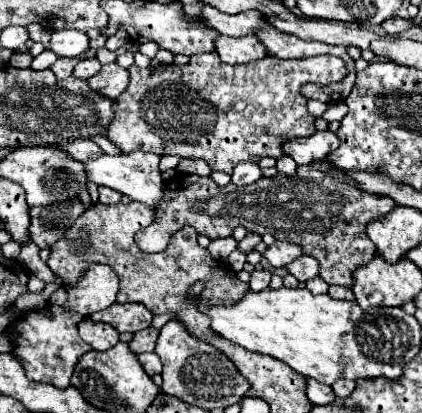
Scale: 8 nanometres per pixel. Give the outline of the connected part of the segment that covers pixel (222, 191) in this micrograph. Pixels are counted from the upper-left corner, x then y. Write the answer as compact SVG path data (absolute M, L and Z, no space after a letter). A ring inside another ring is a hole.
M300 165L294 175L278 173L276 177L262 177L256 183L242 185L242 187L238 187L234 183L228 183L226 187L220 187L210 177L178 173L174 179L170 179L166 183L166 199L162 199L162 207L154 207L154 215L156 215L154 223L136 233L136 243L142 251L156 253L156 251L164 251L168 241L170 241L170 235L174 231L178 231L180 227L186 227L186 225L194 227L198 233L202 233L210 239L230 237L232 229L242 225L248 231L254 231L254 233L260 233L260 235L270 233L270 235L274 235L276 241L286 241L286 243L300 245L302 253L312 255L320 263L320 277L328 285L352 287L352 281L354 281L352 273L356 271L356 267L372 261L374 255L376 255L376 245L366 235L368 221L372 221L380 215L386 215L394 207L396 207L396 203L390 197L364 193L364 191L348 185L346 181L324 175L322 171L314 169L314 165Z

